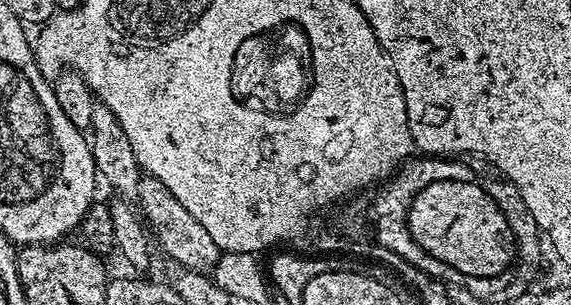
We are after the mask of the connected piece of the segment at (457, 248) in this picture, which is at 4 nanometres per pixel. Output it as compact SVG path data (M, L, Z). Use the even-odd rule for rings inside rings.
M440 180L429 184L412 200L409 214L406 217L406 227L411 232L412 240L436 258L450 265L458 272L468 276L495 276L504 272L514 262L515 242L512 229L508 226L506 211L501 205L494 203L490 194L485 194L478 187L477 181L461 182L460 180Z

